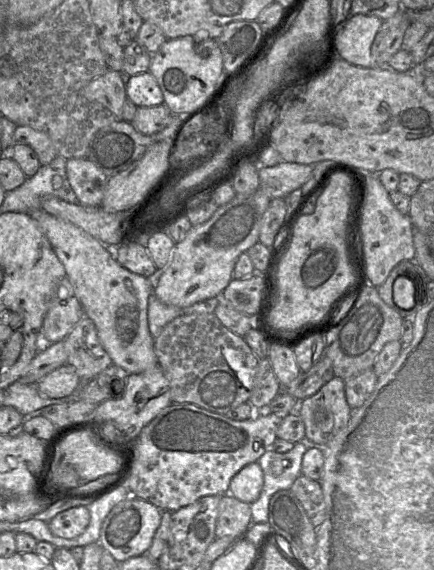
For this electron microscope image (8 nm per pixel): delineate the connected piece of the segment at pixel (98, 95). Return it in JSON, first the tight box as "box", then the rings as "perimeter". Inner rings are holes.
{"box":[83,69,127,120],"perimeter":[[[108,69],[103,75],[91,80],[83,88],[83,96],[90,101],[101,103],[112,111],[118,120],[123,120],[123,105],[127,94],[120,71]]]}

